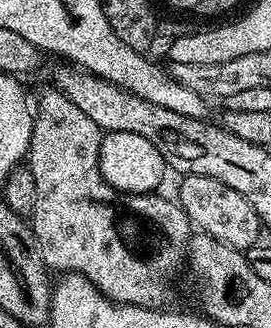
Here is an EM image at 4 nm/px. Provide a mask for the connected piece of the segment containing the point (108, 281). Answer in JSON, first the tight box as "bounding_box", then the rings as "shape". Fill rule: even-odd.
{"bounding_box":[27,89,191,308],"shape":[[[48,89],[38,98],[35,103],[35,118],[33,120],[33,136],[29,142],[29,153],[27,165],[31,169],[31,177],[35,177],[35,209],[31,216],[31,226],[33,236],[37,238],[37,244],[41,250],[41,256],[46,268],[53,273],[72,273],[81,275],[87,281],[91,281],[99,288],[102,295],[108,299],[114,299],[116,303],[126,303],[136,307],[155,307],[160,308],[169,299],[169,290],[173,287],[173,278],[177,275],[180,267],[184,268],[187,263],[187,252],[191,246],[191,224],[187,213],[181,204],[172,198],[164,199],[161,193],[150,193],[147,195],[130,195],[128,198],[122,197],[113,190],[113,186],[106,181],[103,173],[99,169],[99,149],[101,148],[102,132],[87,113],[82,113],[75,101],[71,101],[56,89]]]}

